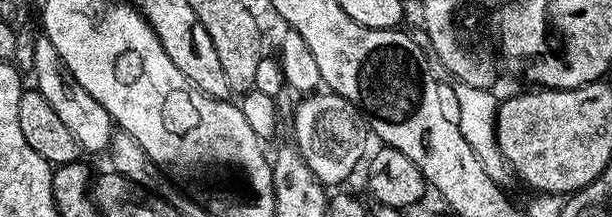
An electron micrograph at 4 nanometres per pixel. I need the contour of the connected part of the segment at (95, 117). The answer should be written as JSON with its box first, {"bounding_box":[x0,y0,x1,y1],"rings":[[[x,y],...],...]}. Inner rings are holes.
{"bounding_box":[31,39,115,153],"rings":[[[34,39],[31,75],[37,79],[35,91],[47,98],[51,110],[55,110],[55,114],[59,114],[59,119],[67,126],[67,130],[75,134],[75,142],[79,142],[81,149],[86,153],[104,153],[112,145],[115,131],[113,119],[95,98],[91,98],[91,94],[87,94],[87,90],[83,90],[83,86],[79,86],[79,82],[75,82],[75,78],[69,73],[49,40]]]}

